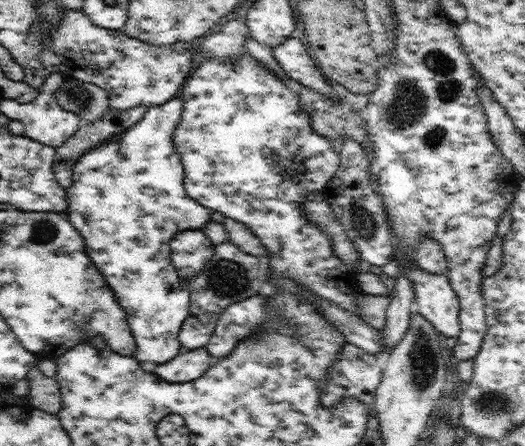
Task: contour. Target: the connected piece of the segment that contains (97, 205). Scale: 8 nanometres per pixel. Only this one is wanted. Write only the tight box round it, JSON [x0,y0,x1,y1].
[65,95,212,364]

